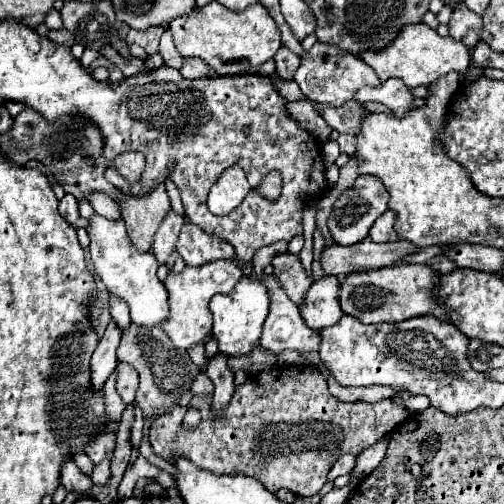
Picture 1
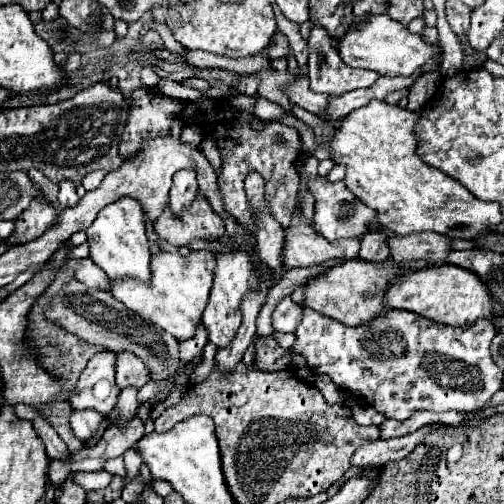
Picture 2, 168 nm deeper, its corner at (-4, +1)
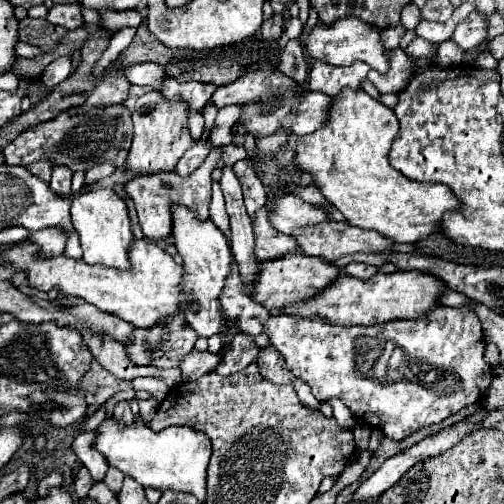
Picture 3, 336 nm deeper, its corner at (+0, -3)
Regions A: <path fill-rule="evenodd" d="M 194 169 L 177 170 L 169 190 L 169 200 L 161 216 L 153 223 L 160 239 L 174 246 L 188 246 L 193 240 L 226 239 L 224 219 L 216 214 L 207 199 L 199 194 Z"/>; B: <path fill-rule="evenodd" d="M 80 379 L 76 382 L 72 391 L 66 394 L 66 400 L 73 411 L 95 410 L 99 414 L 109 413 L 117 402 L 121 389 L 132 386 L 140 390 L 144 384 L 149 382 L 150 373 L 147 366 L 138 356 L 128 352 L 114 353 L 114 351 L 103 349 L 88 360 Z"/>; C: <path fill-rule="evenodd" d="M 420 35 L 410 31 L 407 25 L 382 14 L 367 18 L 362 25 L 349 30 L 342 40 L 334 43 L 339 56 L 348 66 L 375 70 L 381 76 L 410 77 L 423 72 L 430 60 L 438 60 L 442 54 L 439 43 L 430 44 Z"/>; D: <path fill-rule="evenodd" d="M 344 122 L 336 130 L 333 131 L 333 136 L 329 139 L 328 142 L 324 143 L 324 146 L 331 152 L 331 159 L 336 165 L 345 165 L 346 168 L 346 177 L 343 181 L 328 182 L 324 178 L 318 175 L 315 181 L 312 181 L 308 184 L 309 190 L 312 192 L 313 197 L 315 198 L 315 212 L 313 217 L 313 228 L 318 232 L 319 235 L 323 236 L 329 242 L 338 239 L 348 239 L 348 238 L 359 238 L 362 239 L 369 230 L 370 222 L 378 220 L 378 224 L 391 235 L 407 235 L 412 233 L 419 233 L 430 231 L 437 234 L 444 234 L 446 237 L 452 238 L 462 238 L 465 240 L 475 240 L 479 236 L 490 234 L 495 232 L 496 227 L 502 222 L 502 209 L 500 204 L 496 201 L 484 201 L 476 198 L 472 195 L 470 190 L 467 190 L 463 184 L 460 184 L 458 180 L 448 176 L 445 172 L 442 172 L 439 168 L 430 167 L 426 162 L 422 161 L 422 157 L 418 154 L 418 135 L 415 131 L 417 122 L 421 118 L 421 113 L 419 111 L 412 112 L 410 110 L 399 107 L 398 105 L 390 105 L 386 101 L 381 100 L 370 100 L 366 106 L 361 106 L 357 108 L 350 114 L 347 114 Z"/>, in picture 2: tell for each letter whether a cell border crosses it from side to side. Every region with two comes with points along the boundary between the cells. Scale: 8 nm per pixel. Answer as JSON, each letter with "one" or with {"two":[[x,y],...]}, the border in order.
{"A":{"two":[[199,195],[177,215],[166,207]]},"B":{"two":[[116,353],[114,358],[114,380],[121,388]]},"C":"one","D":{"two":[[343,180],[345,185],[363,203],[377,213],[377,218]]}}

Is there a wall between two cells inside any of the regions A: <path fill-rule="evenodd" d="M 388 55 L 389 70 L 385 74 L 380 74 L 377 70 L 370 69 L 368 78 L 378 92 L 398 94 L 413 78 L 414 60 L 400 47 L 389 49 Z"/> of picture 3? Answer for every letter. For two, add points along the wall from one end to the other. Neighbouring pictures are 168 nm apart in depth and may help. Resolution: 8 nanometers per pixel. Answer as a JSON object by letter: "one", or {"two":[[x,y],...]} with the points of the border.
{"A":"one"}

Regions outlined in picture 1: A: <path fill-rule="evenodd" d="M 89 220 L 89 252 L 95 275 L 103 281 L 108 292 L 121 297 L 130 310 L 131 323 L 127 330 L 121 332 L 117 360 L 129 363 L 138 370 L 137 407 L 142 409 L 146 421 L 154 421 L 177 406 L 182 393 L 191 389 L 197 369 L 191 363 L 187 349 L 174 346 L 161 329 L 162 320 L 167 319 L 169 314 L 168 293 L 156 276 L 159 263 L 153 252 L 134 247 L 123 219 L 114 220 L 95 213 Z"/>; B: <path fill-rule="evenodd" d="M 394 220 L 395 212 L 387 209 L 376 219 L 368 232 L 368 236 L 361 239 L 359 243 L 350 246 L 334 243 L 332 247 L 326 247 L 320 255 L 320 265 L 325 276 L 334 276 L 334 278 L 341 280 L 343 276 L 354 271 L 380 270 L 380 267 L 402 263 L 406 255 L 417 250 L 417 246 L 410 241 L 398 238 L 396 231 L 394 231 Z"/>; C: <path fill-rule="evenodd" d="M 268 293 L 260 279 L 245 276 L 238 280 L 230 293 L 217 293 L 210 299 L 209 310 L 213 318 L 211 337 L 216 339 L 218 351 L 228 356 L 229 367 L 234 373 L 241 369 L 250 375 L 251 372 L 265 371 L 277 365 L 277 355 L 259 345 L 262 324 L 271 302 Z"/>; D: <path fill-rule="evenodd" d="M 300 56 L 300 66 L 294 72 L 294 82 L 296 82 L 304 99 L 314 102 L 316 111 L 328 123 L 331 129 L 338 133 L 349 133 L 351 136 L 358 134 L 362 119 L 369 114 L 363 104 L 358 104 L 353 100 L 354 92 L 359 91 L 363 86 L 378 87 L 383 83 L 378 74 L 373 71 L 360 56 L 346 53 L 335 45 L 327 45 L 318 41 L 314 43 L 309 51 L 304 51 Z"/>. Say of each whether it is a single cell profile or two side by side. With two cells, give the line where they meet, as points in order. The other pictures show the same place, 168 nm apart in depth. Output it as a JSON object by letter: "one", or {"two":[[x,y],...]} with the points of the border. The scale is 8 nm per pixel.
{"A":{"two":[[131,322],[146,325],[160,327]]},"B":{"two":[[367,236],[375,242],[389,242],[399,239]]},"C":{"two":[[258,344],[248,354],[228,358]]},"D":{"two":[[352,100],[344,101],[336,106],[328,103],[315,104]]}}

